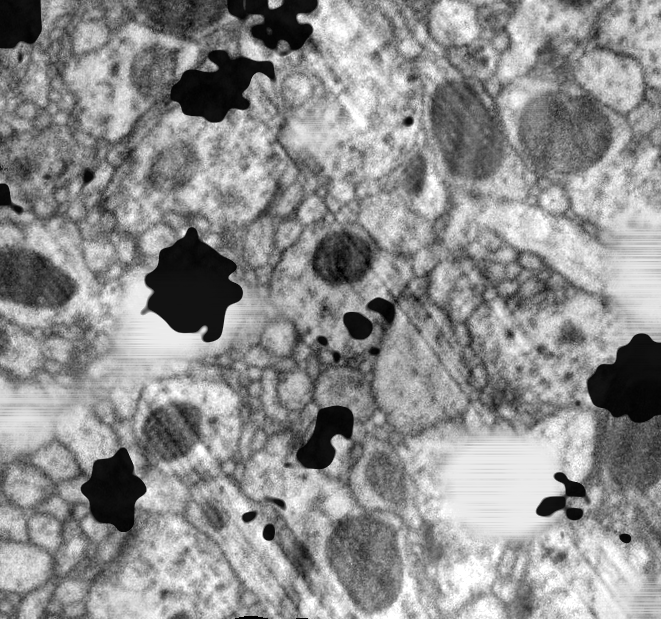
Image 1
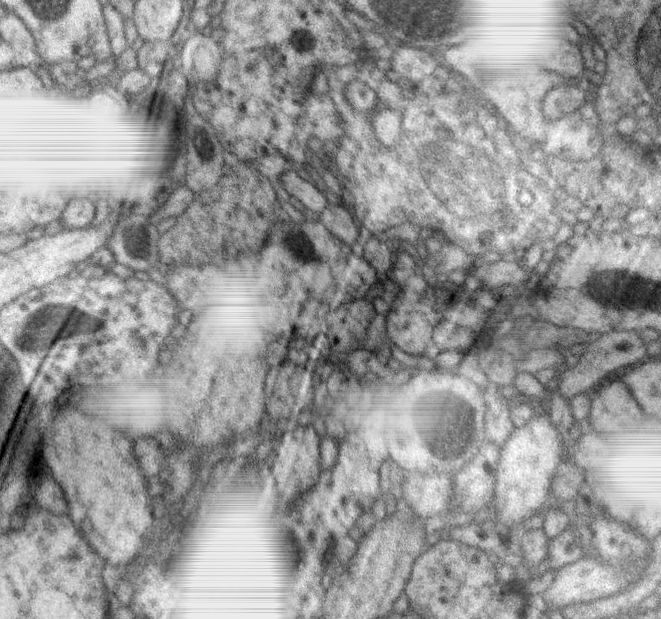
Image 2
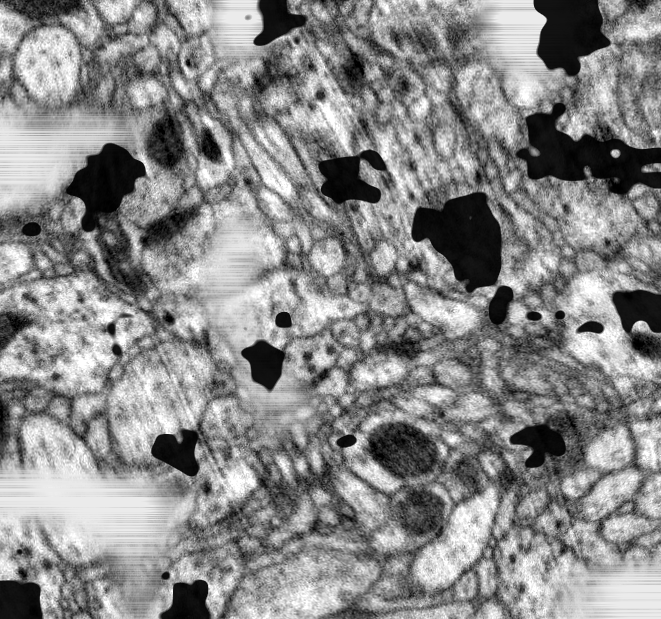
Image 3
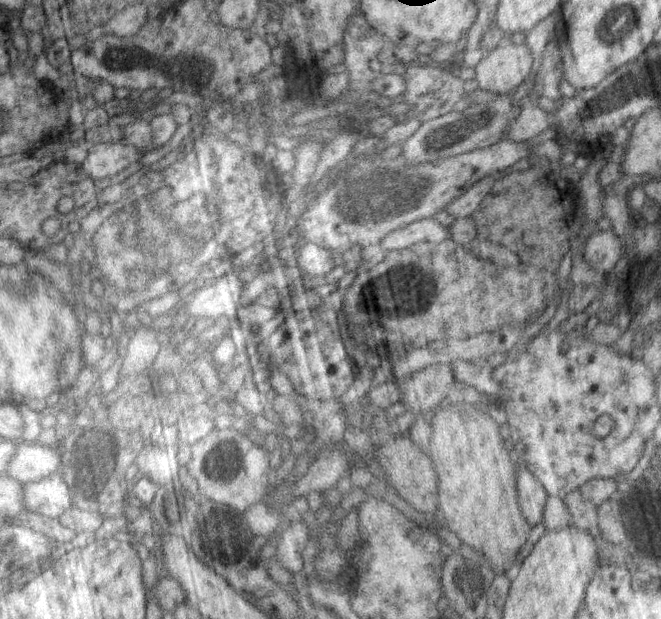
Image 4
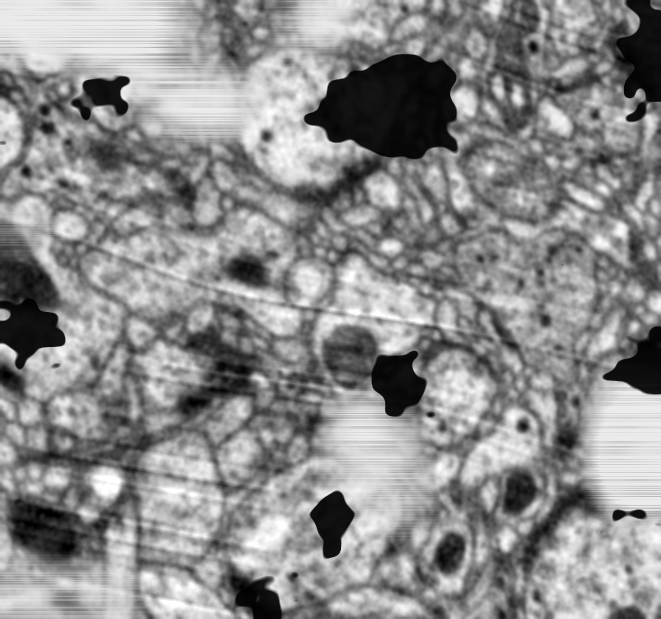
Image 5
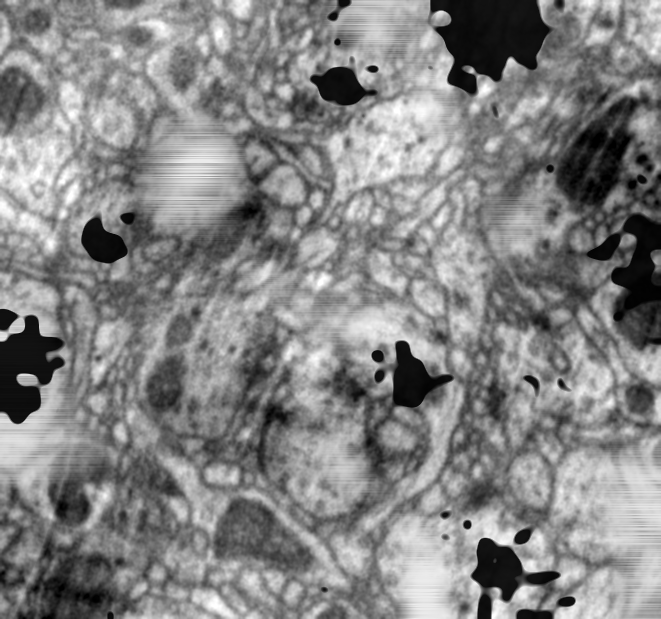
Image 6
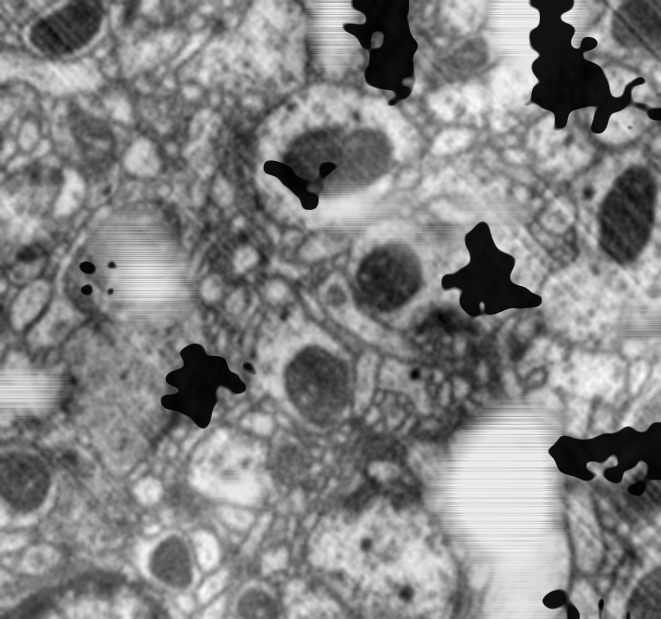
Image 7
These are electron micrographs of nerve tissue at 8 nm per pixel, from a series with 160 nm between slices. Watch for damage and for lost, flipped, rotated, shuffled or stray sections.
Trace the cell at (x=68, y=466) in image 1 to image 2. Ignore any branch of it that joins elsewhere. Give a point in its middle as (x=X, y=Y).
(x=591, y=452)

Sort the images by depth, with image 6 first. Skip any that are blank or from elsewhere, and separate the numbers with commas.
6, 5, 7, 4, 3, 2, 1

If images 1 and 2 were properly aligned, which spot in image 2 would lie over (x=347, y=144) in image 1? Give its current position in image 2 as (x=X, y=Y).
(x=269, y=130)

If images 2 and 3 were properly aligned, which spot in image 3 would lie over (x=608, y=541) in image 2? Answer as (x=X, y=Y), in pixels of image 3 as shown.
(x=538, y=569)

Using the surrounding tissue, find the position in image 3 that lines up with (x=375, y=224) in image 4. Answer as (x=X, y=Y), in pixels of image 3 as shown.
(x=283, y=189)

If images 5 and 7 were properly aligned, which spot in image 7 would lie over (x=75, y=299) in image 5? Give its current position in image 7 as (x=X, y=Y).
(x=562, y=286)

